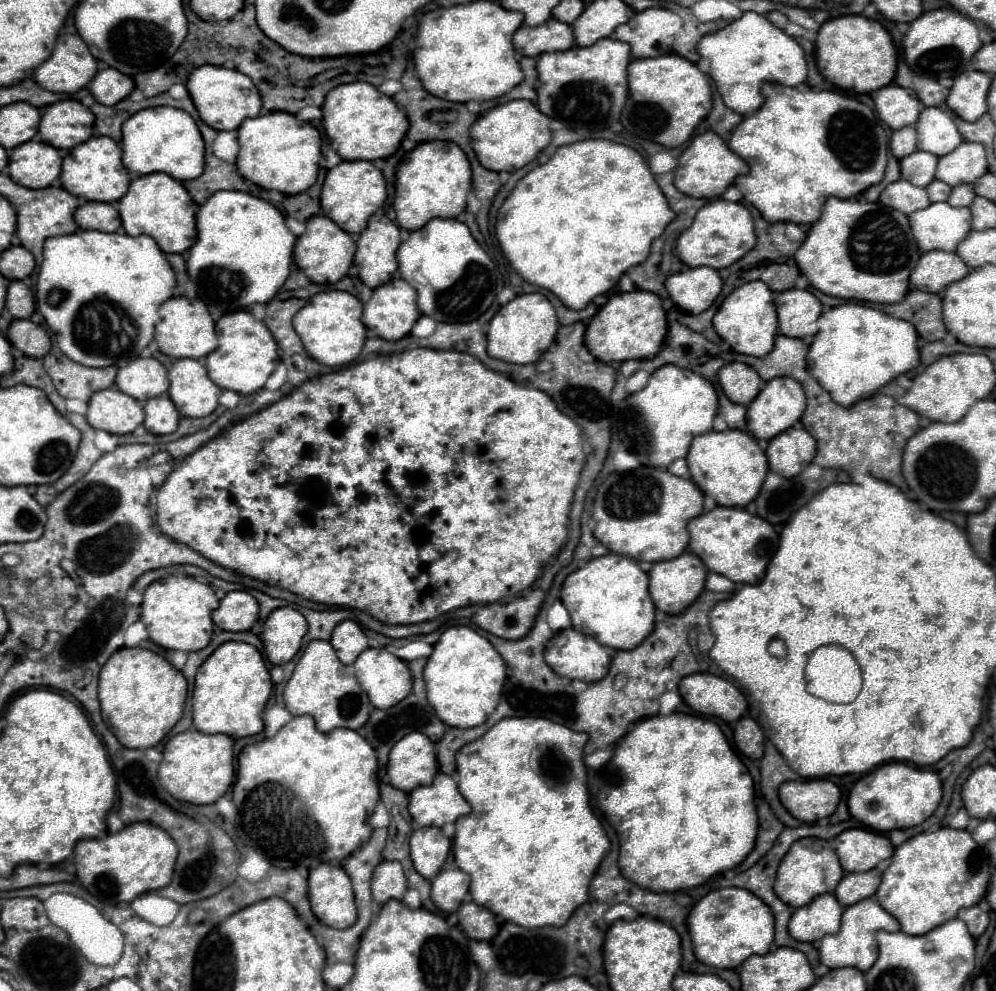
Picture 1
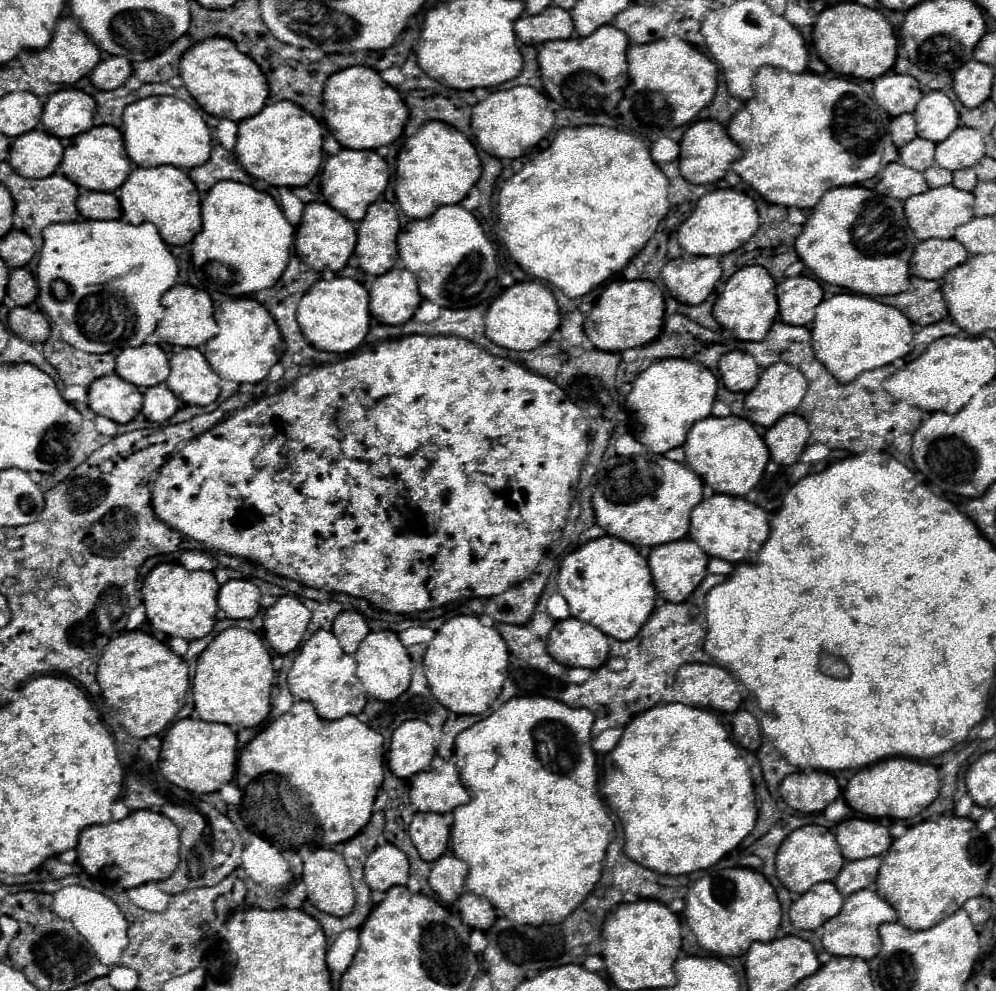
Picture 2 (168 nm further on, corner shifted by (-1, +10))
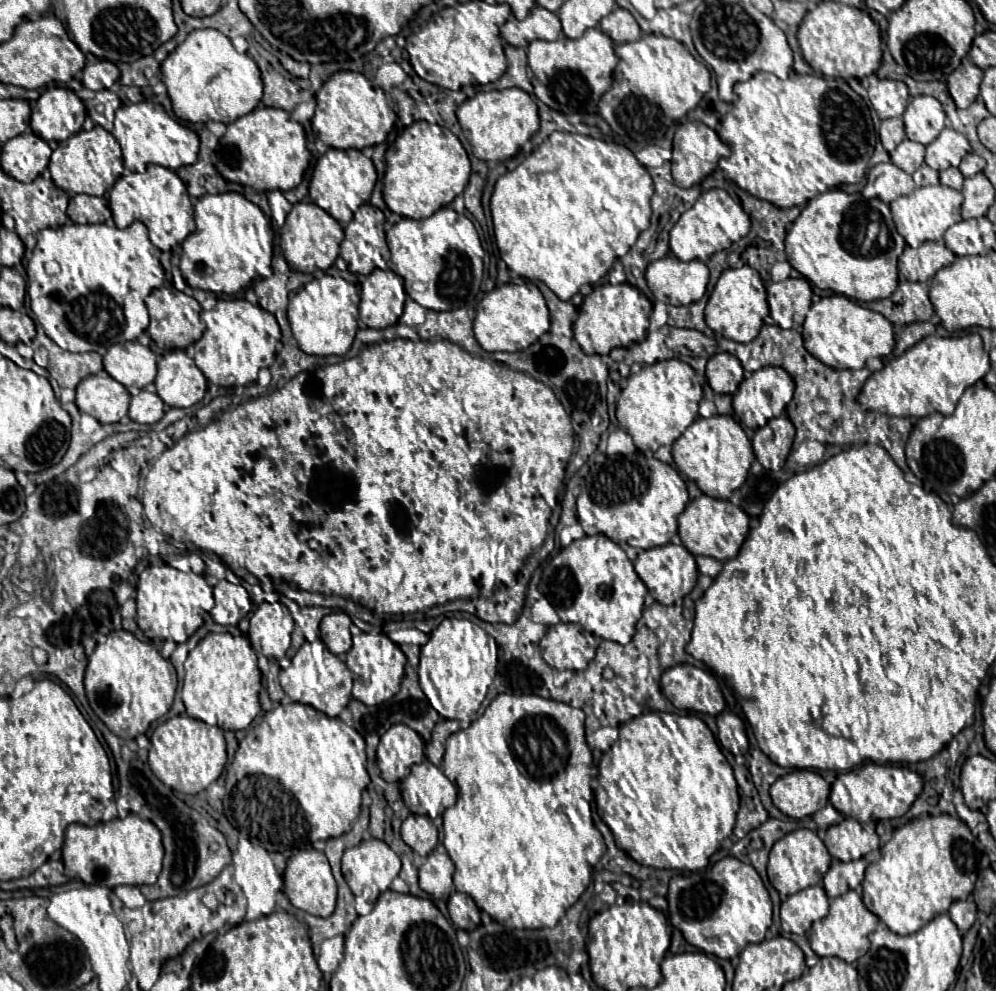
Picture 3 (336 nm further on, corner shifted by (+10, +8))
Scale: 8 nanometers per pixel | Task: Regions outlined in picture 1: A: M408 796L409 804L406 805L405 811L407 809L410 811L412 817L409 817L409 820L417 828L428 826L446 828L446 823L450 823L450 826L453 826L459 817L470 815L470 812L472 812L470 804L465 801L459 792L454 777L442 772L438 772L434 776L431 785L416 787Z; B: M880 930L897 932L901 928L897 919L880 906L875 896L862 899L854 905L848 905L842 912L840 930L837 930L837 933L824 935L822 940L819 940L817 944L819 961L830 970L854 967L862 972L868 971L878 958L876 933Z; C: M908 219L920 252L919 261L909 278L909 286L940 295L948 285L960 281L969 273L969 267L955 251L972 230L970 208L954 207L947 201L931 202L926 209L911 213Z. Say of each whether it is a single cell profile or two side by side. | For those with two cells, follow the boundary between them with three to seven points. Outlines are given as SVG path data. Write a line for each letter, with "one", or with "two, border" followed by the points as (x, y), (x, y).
A: one
B: one
C: two, border (954, 252), (934, 248), (920, 253)

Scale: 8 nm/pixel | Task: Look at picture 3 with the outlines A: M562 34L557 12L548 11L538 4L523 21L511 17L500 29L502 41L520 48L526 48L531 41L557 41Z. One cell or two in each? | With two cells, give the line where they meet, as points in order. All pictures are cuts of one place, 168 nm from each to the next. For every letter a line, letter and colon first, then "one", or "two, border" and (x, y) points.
A: one

